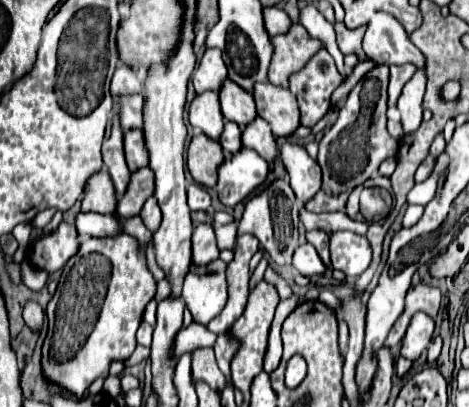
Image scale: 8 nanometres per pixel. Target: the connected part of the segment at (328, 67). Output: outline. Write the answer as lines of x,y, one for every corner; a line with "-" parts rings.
326,50
318,52
302,72
290,78
290,92
298,100
304,126
314,126
328,112
330,96
340,84
342,76

